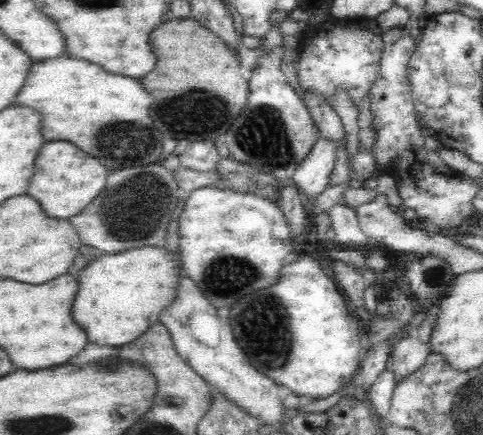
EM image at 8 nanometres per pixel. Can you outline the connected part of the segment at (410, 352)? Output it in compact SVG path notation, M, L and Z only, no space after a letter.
M412 334L405 340L400 339L393 351L392 371L396 385L420 369L430 355L429 344L422 342L416 334Z

